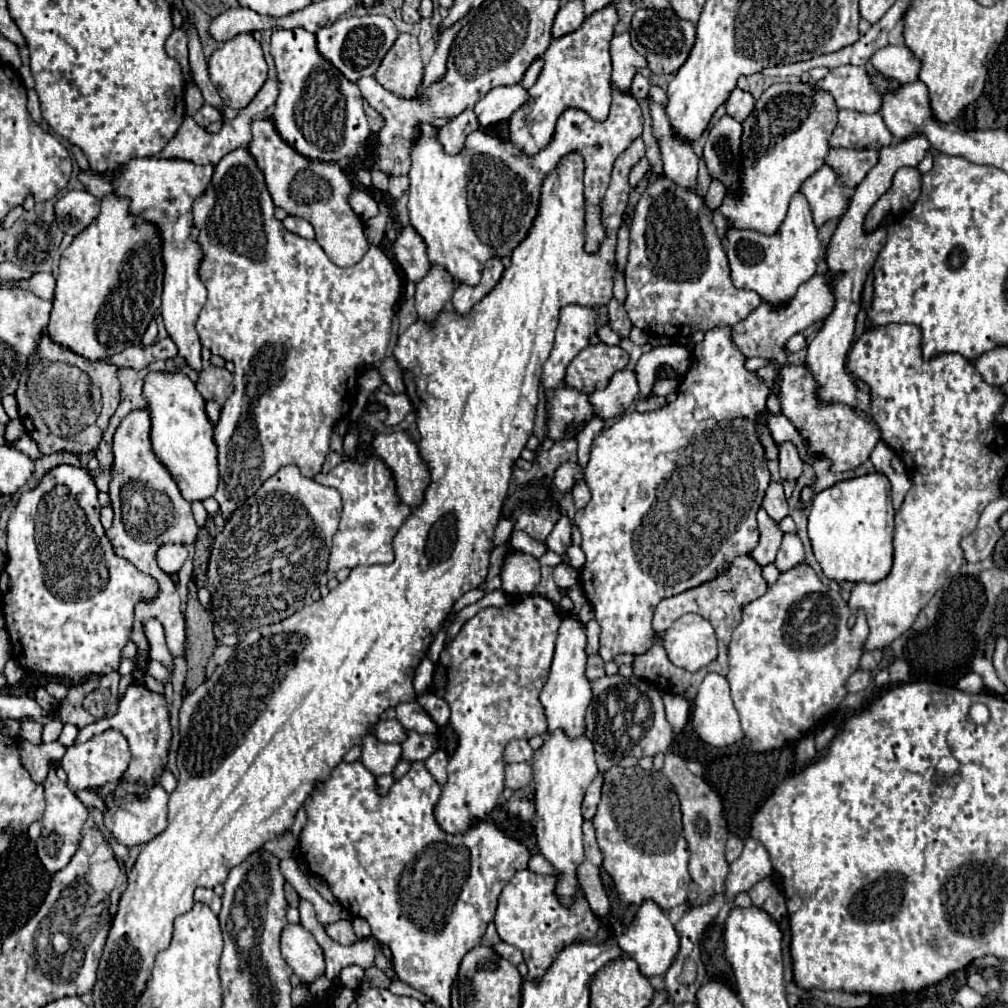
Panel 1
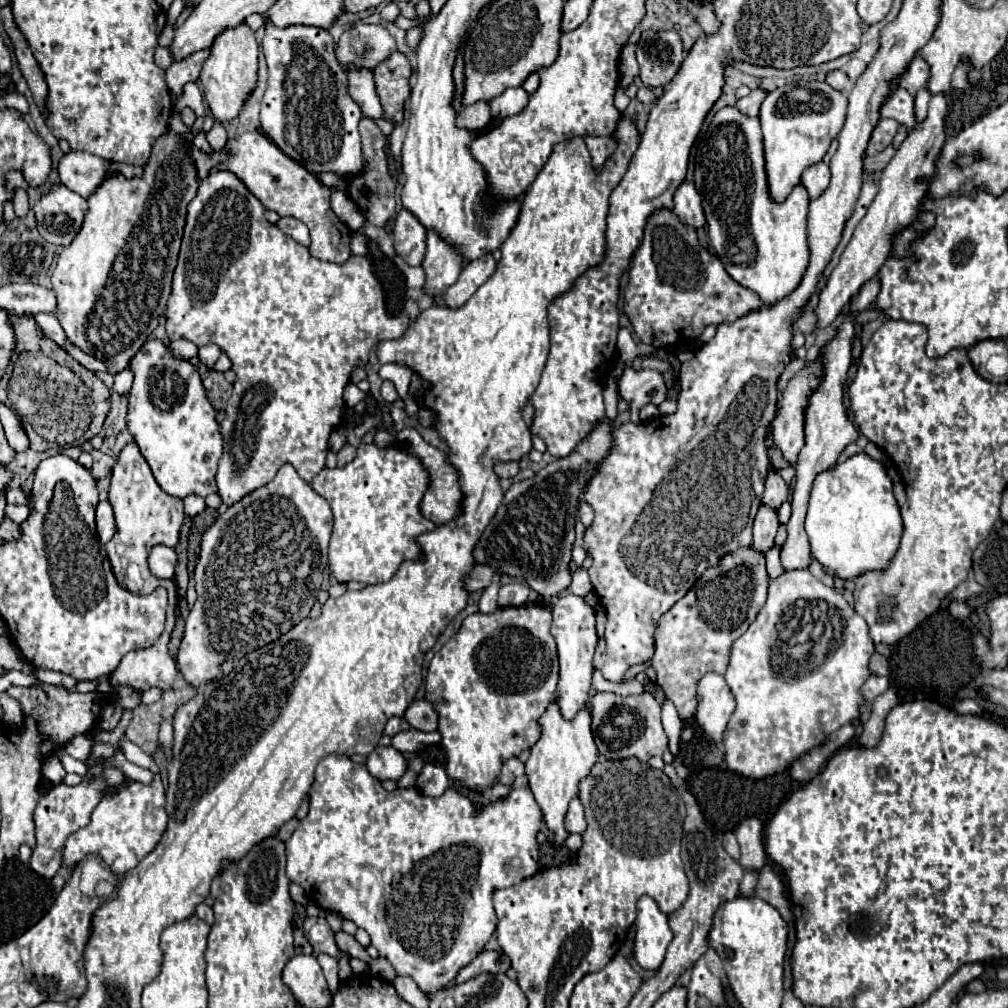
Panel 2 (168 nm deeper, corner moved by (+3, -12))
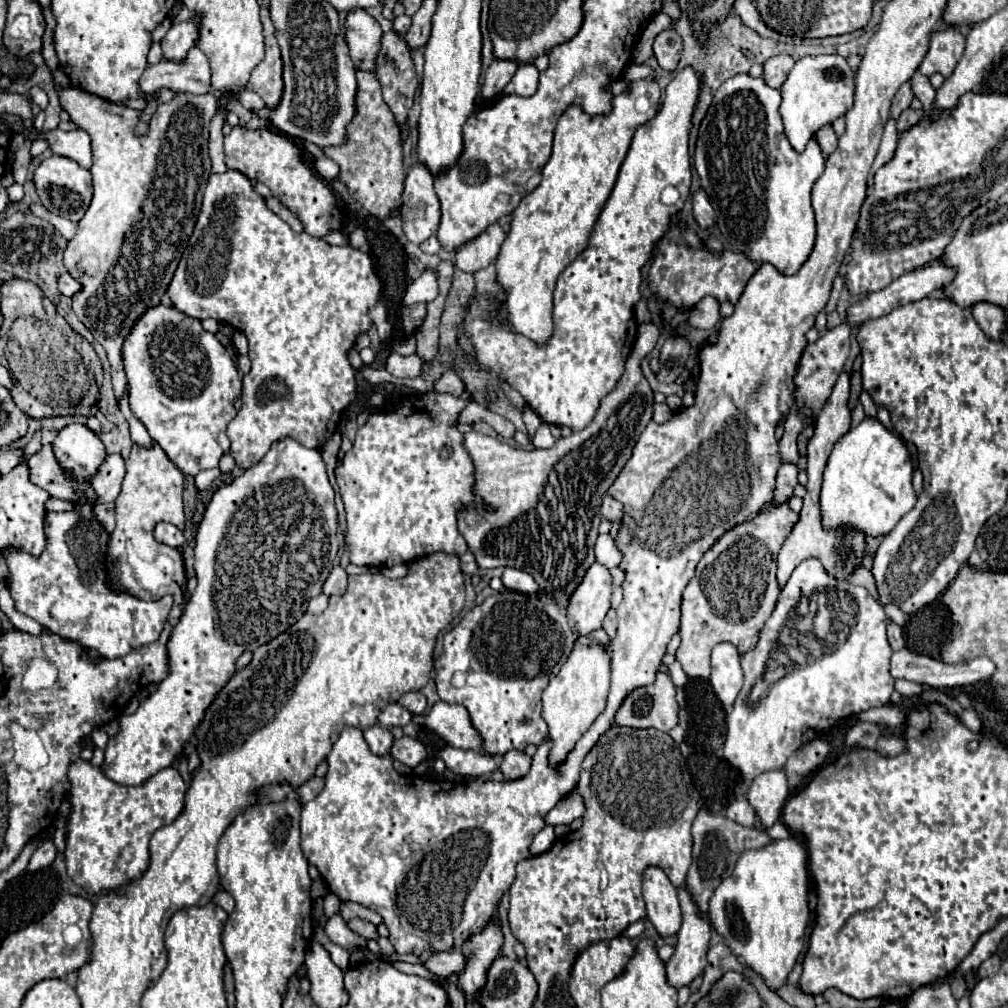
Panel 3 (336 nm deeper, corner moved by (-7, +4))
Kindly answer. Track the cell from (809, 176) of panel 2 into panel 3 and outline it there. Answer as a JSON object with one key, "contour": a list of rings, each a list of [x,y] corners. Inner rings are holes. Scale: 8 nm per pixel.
{"contour":[[[824,126],[824,128],[816,134],[816,142],[818,142],[818,146],[822,148],[824,158],[830,156],[830,154],[834,154],[834,148],[838,148],[838,144],[836,144],[838,138],[836,138],[832,126]]]}

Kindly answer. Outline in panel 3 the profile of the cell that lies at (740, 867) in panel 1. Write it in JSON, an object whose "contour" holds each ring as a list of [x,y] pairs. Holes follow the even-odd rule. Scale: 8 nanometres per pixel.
{"contour":[[[780,770],[756,776],[746,792],[746,800],[750,800],[750,806],[754,808],[764,828],[774,826],[774,822],[780,818],[786,798],[788,798],[788,782],[784,772]]]}

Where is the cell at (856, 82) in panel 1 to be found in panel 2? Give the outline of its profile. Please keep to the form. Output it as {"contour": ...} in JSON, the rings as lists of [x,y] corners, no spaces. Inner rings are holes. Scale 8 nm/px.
{"contour":[[[900,88],[900,92],[896,92],[896,96],[892,96],[892,100],[888,100],[888,104],[884,104],[884,112],[880,112],[882,118],[894,118],[900,124],[906,124],[908,128],[912,128],[916,124],[916,114],[914,114],[914,96],[910,96],[904,88]]]}

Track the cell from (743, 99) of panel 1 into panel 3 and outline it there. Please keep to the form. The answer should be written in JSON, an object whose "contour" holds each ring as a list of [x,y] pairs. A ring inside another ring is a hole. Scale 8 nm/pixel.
{"contour":[[[774,56],[764,64],[762,78],[766,80],[766,84],[770,84],[770,88],[780,88],[788,72],[792,70],[792,66],[794,66],[794,60],[790,56]]]}

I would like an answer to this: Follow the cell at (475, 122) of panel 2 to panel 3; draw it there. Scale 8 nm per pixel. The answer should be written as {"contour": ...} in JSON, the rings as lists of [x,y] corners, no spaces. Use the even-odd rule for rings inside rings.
{"contour":[[[494,60],[484,76],[484,84],[482,84],[482,96],[486,100],[492,100],[494,96],[498,96],[504,86],[512,80],[514,72],[518,70],[518,64],[512,60]]]}

